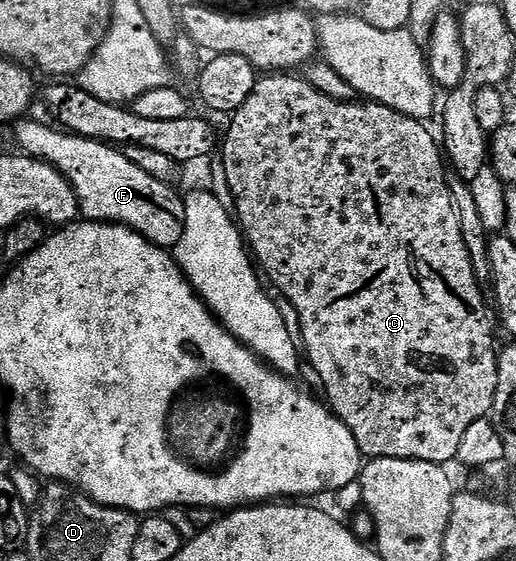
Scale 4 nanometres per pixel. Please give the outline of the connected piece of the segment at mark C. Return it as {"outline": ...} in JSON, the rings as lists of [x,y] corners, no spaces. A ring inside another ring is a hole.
{"outline":[[[264,74],[264,75],[261,75],[261,76],[260,76],[260,77],[259,77],[259,79],[257,79],[257,82],[256,82],[256,85],[255,85],[255,86],[254,86],[254,94],[250,94],[250,98],[246,98],[246,102],[245,102],[245,103],[244,103],[244,104],[243,104],[243,105],[242,105],[242,106],[241,106],[241,107],[240,107],[240,109],[239,109],[239,110],[238,110],[238,111],[236,111],[236,112],[233,112],[233,113],[231,113],[231,116],[230,116],[230,119],[229,119],[229,120],[232,120],[232,121],[230,121],[230,122],[229,122],[229,124],[228,124],[228,133],[226,133],[226,134],[225,134],[225,136],[224,136],[224,133],[223,133],[223,136],[222,136],[222,152],[223,152],[223,148],[224,148],[224,174],[223,174],[223,170],[222,170],[222,180],[223,180],[223,183],[224,183],[224,180],[225,180],[225,182],[226,182],[226,183],[228,183],[228,188],[229,188],[229,190],[230,190],[230,191],[232,191],[232,200],[233,200],[233,202],[234,202],[234,203],[236,203],[236,212],[235,212],[235,208],[234,208],[234,216],[235,216],[235,219],[236,219],[236,220],[237,220],[237,221],[238,221],[238,227],[239,227],[239,229],[240,229],[240,231],[241,231],[241,233],[242,233],[242,235],[243,235],[243,237],[244,237],[244,239],[245,239],[245,241],[246,241],[246,244],[247,244],[247,247],[248,247],[248,248],[249,248],[249,249],[250,249],[250,252],[251,252],[251,255],[252,255],[252,256],[253,256],[253,257],[254,257],[254,260],[255,260],[255,263],[256,263],[256,264],[257,264],[257,265],[259,265],[259,267],[260,267],[260,268],[261,268],[261,269],[262,269],[262,272],[263,272],[263,268],[262,268],[262,267],[264,267],[264,272],[265,272],[265,273],[264,273],[264,272],[263,272],[263,275],[264,275],[264,276],[265,276],[265,277],[266,277],[266,280],[267,280],[267,276],[266,276],[266,275],[268,275],[268,280],[269,280],[269,281],[268,281],[268,280],[267,280],[267,283],[268,283],[268,284],[269,284],[269,285],[271,285],[271,284],[270,284],[270,283],[272,283],[272,284],[273,284],[273,286],[274,286],[274,287],[276,287],[276,288],[277,288],[277,290],[278,290],[278,291],[280,291],[280,292],[281,292],[281,294],[282,294],[282,295],[284,295],[284,296],[285,296],[285,298],[286,298],[286,299],[288,299],[288,304],[289,304],[289,306],[290,306],[290,307],[292,307],[292,308],[293,308],[293,310],[294,310],[294,311],[296,311],[296,316],[297,316],[297,318],[298,318],[298,319],[300,319],[300,332],[299,332],[299,328],[298,328],[298,336],[299,336],[299,339],[300,339],[300,340],[301,340],[301,341],[302,341],[302,348],[303,348],[303,351],[304,351],[304,352],[305,352],[305,353],[306,353],[306,360],[307,360],[307,363],[308,363],[308,360],[309,360],[309,362],[310,362],[310,363],[312,363],[312,368],[313,368],[313,370],[314,370],[314,371],[316,371],[316,376],[317,376],[317,378],[318,378],[318,379],[320,379],[320,384],[321,384],[321,386],[322,386],[322,387],[324,387],[324,392],[325,392],[325,394],[326,394],[326,395],[328,395],[328,400],[327,400],[327,399],[326,399],[326,404],[327,404],[327,407],[329,407],[329,408],[331,408],[331,409],[332,409],[332,411],[333,411],[333,412],[335,412],[335,413],[336,413],[336,417],[338,417],[338,418],[339,418],[339,419],[340,419],[340,420],[341,420],[341,421],[342,421],[342,422],[343,422],[343,424],[345,424],[345,426],[347,426],[347,427],[348,427],[348,429],[349,429],[349,430],[350,430],[350,434],[354,434],[354,442],[358,442],[358,446],[359,446],[359,447],[360,447],[360,455],[361,455],[361,457],[364,457],[364,458],[375,458],[375,459],[378,459],[378,460],[381,460],[381,459],[382,459],[382,458],[402,458],[402,459],[403,459],[403,460],[421,460],[421,461],[422,461],[422,462],[430,462],[430,463],[431,463],[431,464],[438,464],[438,465],[441,465],[441,466],[448,466],[448,465],[451,465],[451,463],[453,463],[453,461],[455,461],[455,460],[456,460],[456,455],[457,455],[457,454],[458,454],[458,446],[459,446],[459,445],[460,445],[460,444],[461,444],[461,443],[462,443],[462,438],[463,438],[463,437],[464,437],[464,436],[465,436],[465,434],[466,434],[466,430],[467,430],[467,428],[468,428],[468,427],[469,427],[469,426],[471,426],[471,425],[472,425],[472,423],[474,423],[474,422],[478,422],[478,421],[479,421],[479,420],[482,420],[482,419],[485,419],[485,417],[487,417],[487,416],[488,416],[488,415],[489,415],[489,413],[491,413],[491,410],[492,410],[492,403],[493,403],[493,402],[494,402],[494,394],[495,394],[495,393],[496,393],[496,391],[497,391],[497,390],[498,390],[498,347],[497,347],[497,348],[496,348],[496,336],[495,336],[495,334],[494,334],[494,333],[492,333],[492,320],[491,320],[491,318],[490,318],[490,317],[488,317],[488,308],[489,308],[489,312],[490,312],[490,304],[489,304],[489,301],[488,301],[488,304],[487,304],[487,302],[486,302],[486,301],[484,301],[484,299],[486,299],[486,296],[485,296],[485,293],[484,293],[484,292],[482,292],[482,291],[481,291],[481,289],[480,289],[480,286],[479,286],[479,284],[478,284],[478,282],[476,282],[476,281],[475,281],[475,274],[474,274],[474,268],[473,268],[473,267],[472,267],[472,266],[471,266],[471,258],[470,258],[470,254],[468,254],[468,253],[467,253],[467,248],[466,248],[466,242],[464,242],[464,241],[463,241],[463,238],[462,238],[462,231],[461,231],[461,227],[460,227],[460,225],[459,225],[459,222],[458,222],[458,214],[457,214],[457,213],[456,213],[456,212],[455,212],[455,208],[454,208],[454,202],[453,202],[453,201],[452,201],[452,200],[451,200],[451,192],[450,192],[450,190],[449,190],[449,189],[448,189],[448,176],[447,176],[447,175],[446,175],[446,160],[445,160],[445,157],[444,157],[444,156],[443,156],[443,155],[442,155],[442,148],[441,148],[441,145],[440,145],[440,144],[439,144],[439,143],[438,143],[438,140],[437,140],[437,137],[436,137],[436,140],[435,140],[435,138],[434,138],[434,137],[432,137],[432,136],[431,136],[431,134],[430,134],[430,133],[428,133],[428,128],[427,128],[427,127],[428,127],[428,126],[429,126],[429,125],[428,125],[428,124],[427,124],[427,123],[424,123],[424,122],[421,122],[421,121],[418,121],[418,120],[415,120],[415,118],[413,118],[413,116],[407,116],[407,115],[406,115],[406,114],[402,114],[402,113],[401,113],[401,112],[396,112],[396,111],[394,111],[394,109],[392,109],[392,108],[387,108],[387,106],[386,106],[386,105],[385,105],[385,104],[378,104],[378,103],[375,103],[375,102],[353,102],[353,101],[351,101],[351,100],[335,100],[335,99],[334,99],[334,98],[326,98],[326,94],[322,94],[322,90],[314,90],[314,86],[310,86],[310,82],[309,82],[309,81],[308,81],[308,79],[307,79],[307,78],[301,78],[301,77],[300,77],[300,80],[299,80],[299,78],[298,78],[298,77],[296,77],[296,76],[299,76],[299,75],[296,75],[296,74]]]}

